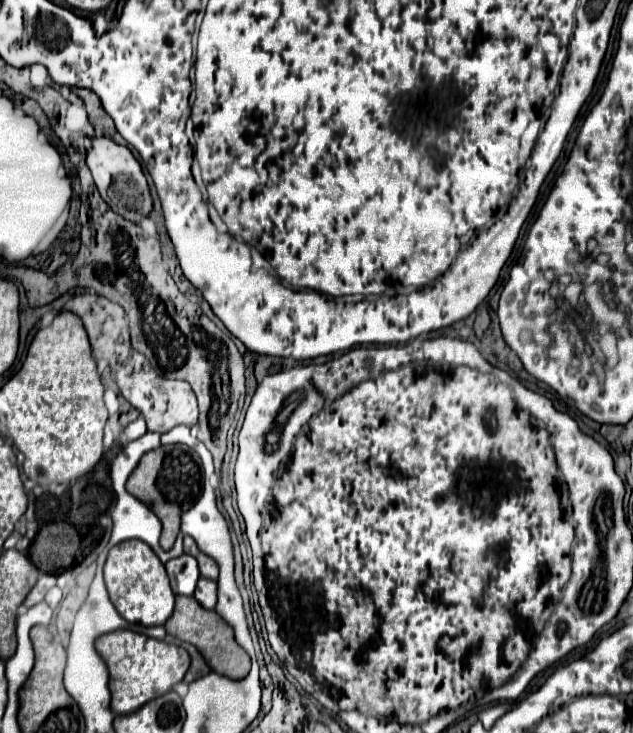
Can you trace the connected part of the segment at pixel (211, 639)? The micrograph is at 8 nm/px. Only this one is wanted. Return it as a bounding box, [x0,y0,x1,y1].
[164,595,250,679]

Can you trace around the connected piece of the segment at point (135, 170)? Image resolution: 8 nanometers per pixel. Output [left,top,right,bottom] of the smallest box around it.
[88,135,152,223]

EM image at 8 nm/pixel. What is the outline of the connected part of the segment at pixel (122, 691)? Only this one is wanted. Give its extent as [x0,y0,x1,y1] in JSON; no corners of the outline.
[96,629,190,713]

